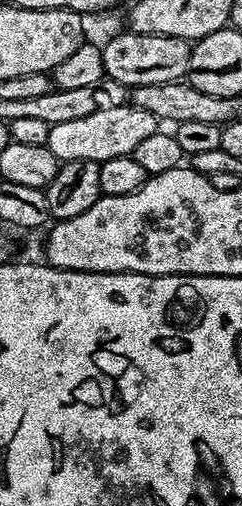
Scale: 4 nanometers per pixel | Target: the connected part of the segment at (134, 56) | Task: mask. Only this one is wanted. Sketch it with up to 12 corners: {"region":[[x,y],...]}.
{"region":[[122,30],[103,44],[106,77],[130,90],[181,82],[191,44]]}

